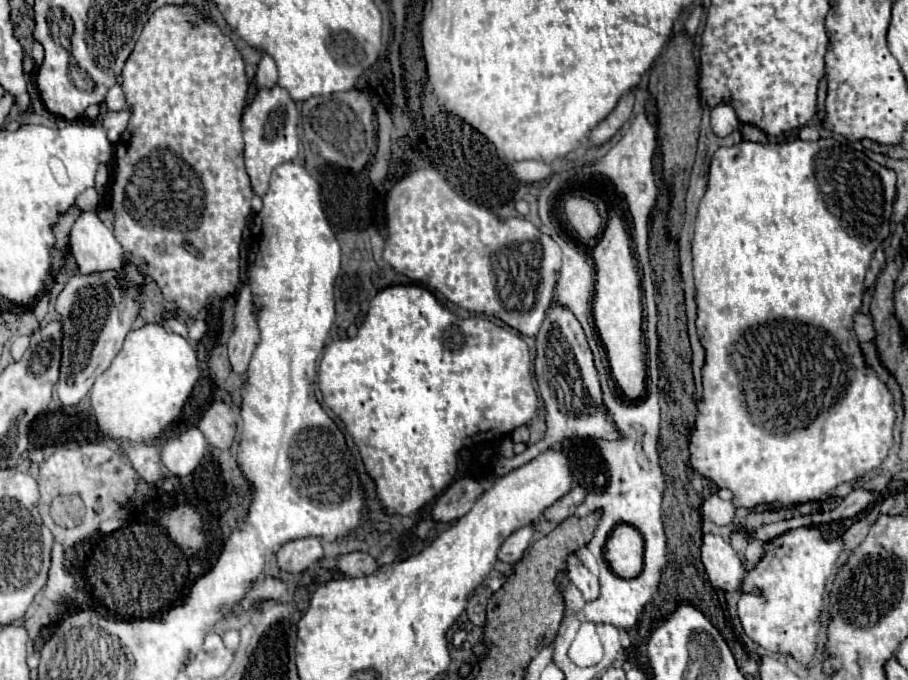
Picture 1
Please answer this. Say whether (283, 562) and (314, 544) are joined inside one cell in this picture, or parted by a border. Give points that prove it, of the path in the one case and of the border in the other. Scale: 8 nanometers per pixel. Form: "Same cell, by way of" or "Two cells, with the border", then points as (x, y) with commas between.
Same cell, by way of (288, 568), (308, 555)

